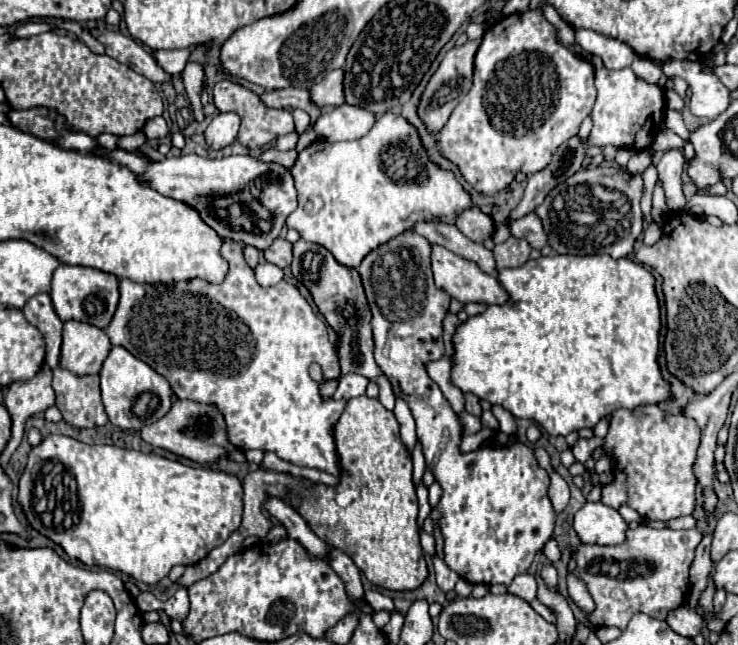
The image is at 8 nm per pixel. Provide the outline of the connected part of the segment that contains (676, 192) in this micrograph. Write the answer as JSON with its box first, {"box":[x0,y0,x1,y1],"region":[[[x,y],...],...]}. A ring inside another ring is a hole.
{"box":[657,148,685,212],"region":[[[675,148],[667,150],[657,164],[657,172],[659,172],[659,178],[663,180],[663,188],[667,196],[667,206],[677,212],[685,210],[685,196],[681,192],[683,166],[685,166],[685,156],[681,150],[675,150]]]}

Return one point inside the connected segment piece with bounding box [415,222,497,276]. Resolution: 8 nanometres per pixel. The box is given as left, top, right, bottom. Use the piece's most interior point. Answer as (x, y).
(447, 235)

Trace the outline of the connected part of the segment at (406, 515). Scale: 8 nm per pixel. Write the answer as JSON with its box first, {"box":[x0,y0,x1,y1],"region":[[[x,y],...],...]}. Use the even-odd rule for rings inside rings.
{"box":[179,396,427,590],"region":[[[359,396],[351,398],[333,428],[337,456],[339,456],[339,484],[325,486],[315,484],[307,478],[291,474],[257,470],[245,476],[245,514],[237,532],[233,532],[221,546],[213,548],[207,558],[189,566],[179,580],[181,586],[213,574],[231,554],[239,552],[247,536],[259,536],[255,532],[255,514],[261,512],[263,500],[271,496],[285,498],[301,518],[333,548],[351,554],[351,560],[367,576],[367,580],[387,590],[415,590],[427,578],[427,564],[419,544],[417,528],[417,496],[411,480],[411,458],[399,438],[399,422],[395,416],[381,406],[379,400]],[[343,488],[357,488],[359,498],[349,506],[341,508],[335,496]]]}

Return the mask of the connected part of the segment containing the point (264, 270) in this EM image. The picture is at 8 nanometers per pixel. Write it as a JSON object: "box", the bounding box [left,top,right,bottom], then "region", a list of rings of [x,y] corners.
{"box":[255,262,283,286],"region":[[[265,262],[265,264],[259,264],[255,268],[255,276],[257,276],[257,282],[261,286],[275,286],[283,280],[283,270],[277,268],[277,266],[271,266],[269,262]]]}

